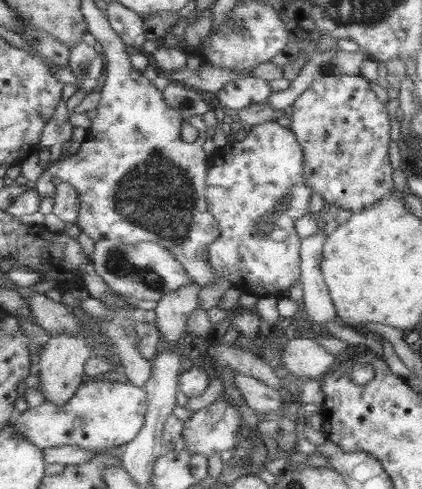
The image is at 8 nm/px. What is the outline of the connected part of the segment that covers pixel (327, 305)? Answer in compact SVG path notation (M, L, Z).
M310 211L312 219L318 221L318 232L314 236L303 239L301 247L301 269L303 285L303 307L310 319L312 332L325 332L323 323L326 321L339 322L337 308L333 303L330 291L322 272L322 253L329 235L326 235L326 219L318 215L319 211Z

